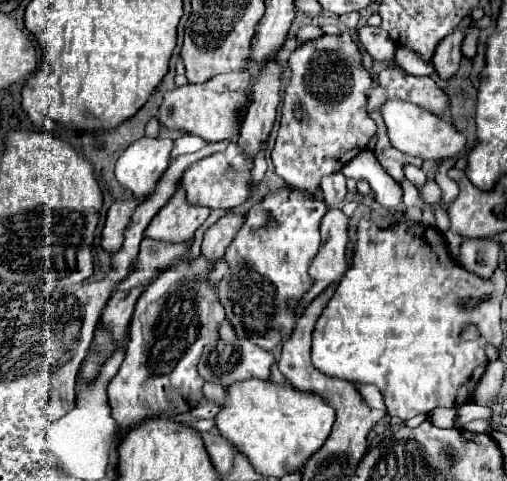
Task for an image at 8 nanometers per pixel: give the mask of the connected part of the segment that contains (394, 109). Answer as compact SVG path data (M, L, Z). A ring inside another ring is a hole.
M390 100L382 108L382 116L384 116L392 144L404 154L418 156L422 160L442 162L446 158L456 158L466 148L464 134L460 134L450 122L438 116L432 116L430 112L418 108L416 104L402 102L402 100Z

